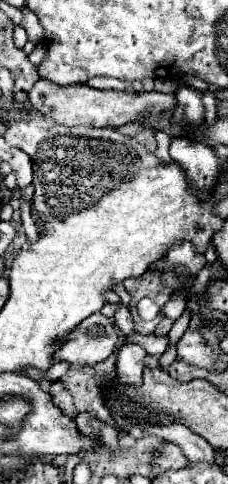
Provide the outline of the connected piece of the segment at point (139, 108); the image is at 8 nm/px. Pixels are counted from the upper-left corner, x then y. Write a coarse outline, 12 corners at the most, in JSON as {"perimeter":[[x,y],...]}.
{"perimeter":[[40,78],[28,98],[64,126],[112,126],[140,120],[184,134],[162,112],[174,94],[60,86]]}

